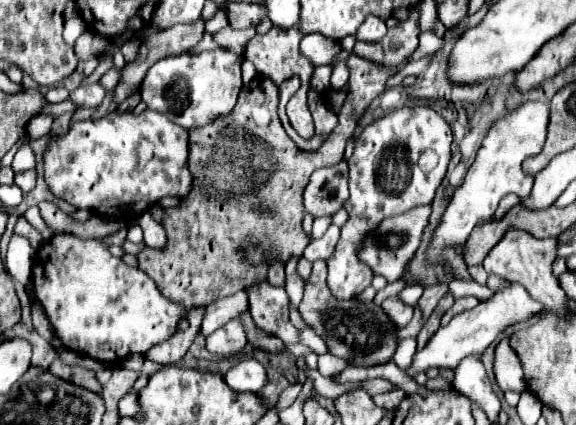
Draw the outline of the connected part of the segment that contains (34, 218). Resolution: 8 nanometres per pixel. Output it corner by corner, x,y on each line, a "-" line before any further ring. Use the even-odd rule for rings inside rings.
28,208
26,212
24,212
24,218
34,226
34,228
38,228
40,232
42,232
42,236
44,236
44,240
50,240
52,238
52,232
50,232
50,228
44,224
44,220
42,220
42,216
38,214
38,210
36,208

